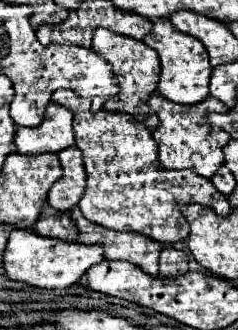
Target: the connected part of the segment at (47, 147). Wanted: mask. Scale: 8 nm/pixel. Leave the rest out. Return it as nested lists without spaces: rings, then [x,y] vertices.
[[[50,104],[46,108],[46,118],[42,126],[34,130],[18,128],[16,130],[16,152],[18,154],[58,154],[64,148],[74,146],[74,130],[72,130],[72,112],[64,106]]]

